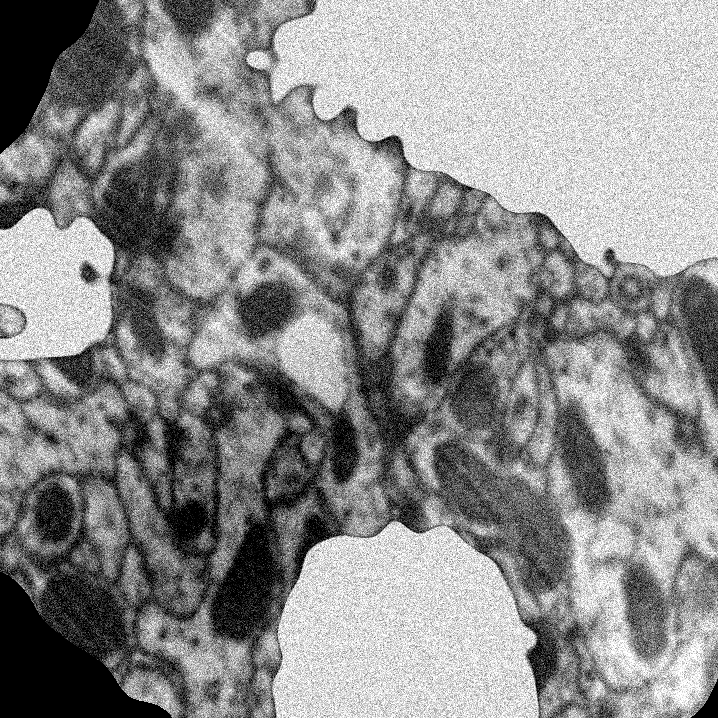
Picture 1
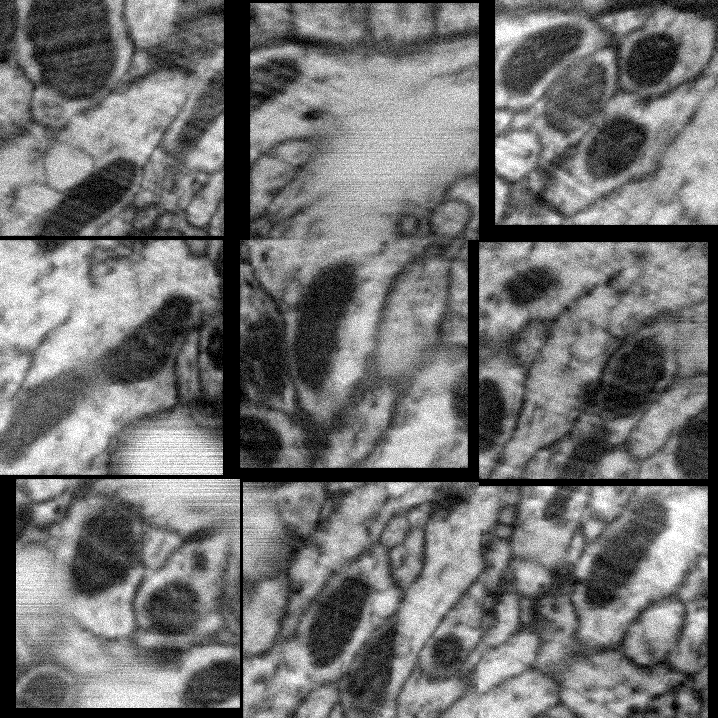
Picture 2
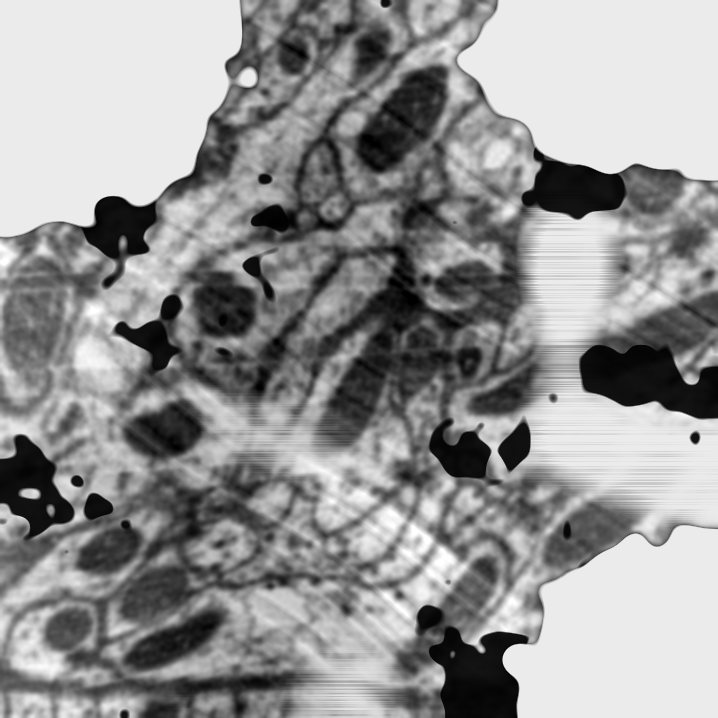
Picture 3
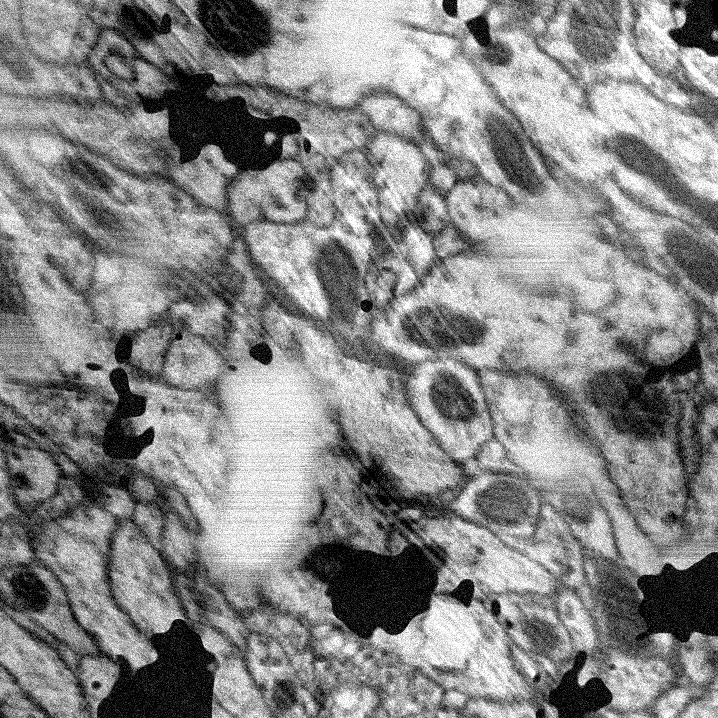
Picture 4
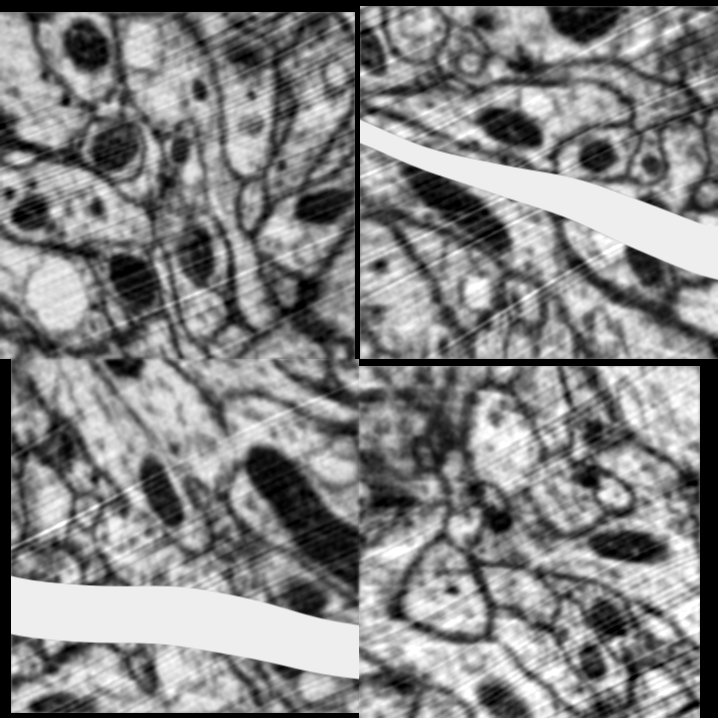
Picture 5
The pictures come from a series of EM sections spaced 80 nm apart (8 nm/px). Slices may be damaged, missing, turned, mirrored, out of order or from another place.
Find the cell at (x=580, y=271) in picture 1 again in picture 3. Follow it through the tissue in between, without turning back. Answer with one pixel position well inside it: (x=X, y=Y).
(x=469, y=499)

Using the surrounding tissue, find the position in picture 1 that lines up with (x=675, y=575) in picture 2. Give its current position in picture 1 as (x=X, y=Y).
(x=6, y=329)

